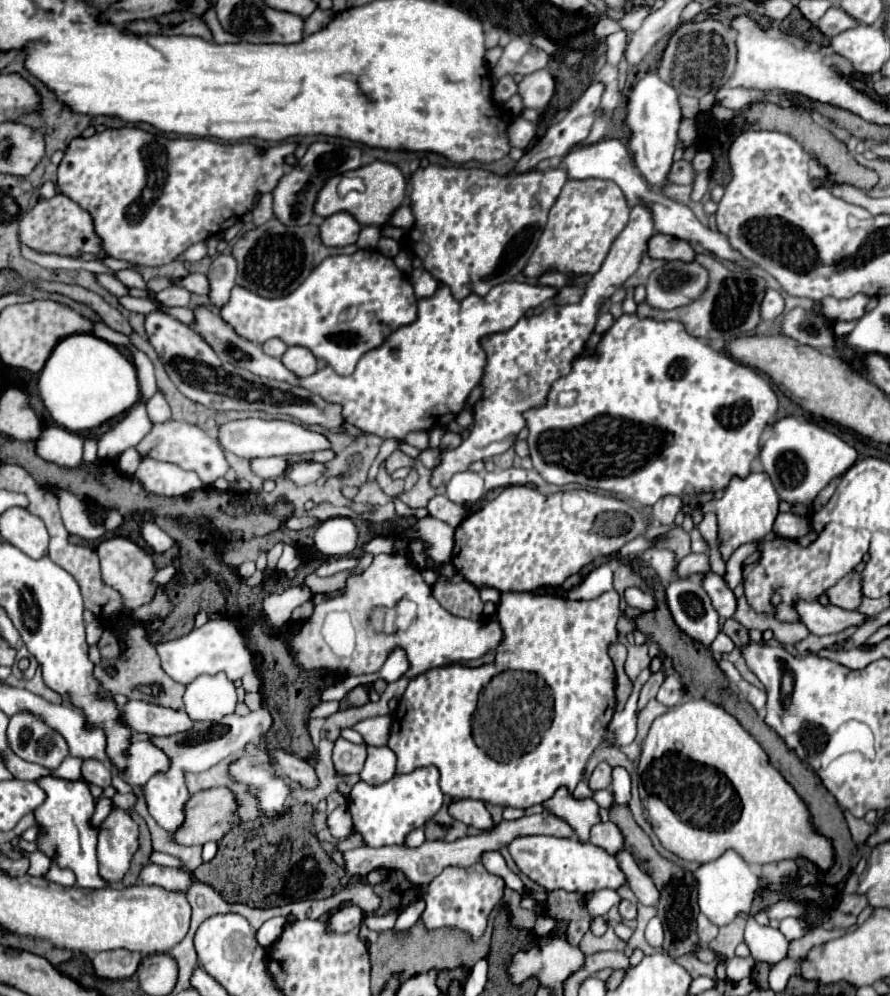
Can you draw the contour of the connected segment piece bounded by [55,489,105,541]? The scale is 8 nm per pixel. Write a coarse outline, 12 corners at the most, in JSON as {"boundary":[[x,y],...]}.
{"boundary":[[55,489],[65,529],[89,541],[105,533],[93,523],[85,501]]}

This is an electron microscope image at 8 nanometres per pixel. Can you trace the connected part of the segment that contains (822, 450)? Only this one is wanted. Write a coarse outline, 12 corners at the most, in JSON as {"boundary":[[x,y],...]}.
{"boundary":[[783,417],[759,459],[779,497],[811,503],[857,461],[815,420]]}

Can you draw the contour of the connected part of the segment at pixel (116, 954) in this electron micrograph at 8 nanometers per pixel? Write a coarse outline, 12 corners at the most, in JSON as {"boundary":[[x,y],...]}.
{"boundary":[[127,949],[97,953],[93,967],[107,979],[129,979],[141,953]]}

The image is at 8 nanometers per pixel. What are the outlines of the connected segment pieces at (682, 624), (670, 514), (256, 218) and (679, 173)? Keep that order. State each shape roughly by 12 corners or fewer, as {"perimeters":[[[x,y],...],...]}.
{"perimeters":[[[691,579],[665,587],[677,627],[705,647],[719,633],[707,591]],[[663,497],[651,507],[653,519],[673,525],[679,497]],[[271,193],[259,199],[251,211],[253,223],[263,225],[273,217]],[[691,161],[673,163],[669,179],[677,185],[693,185],[695,173]]]}

